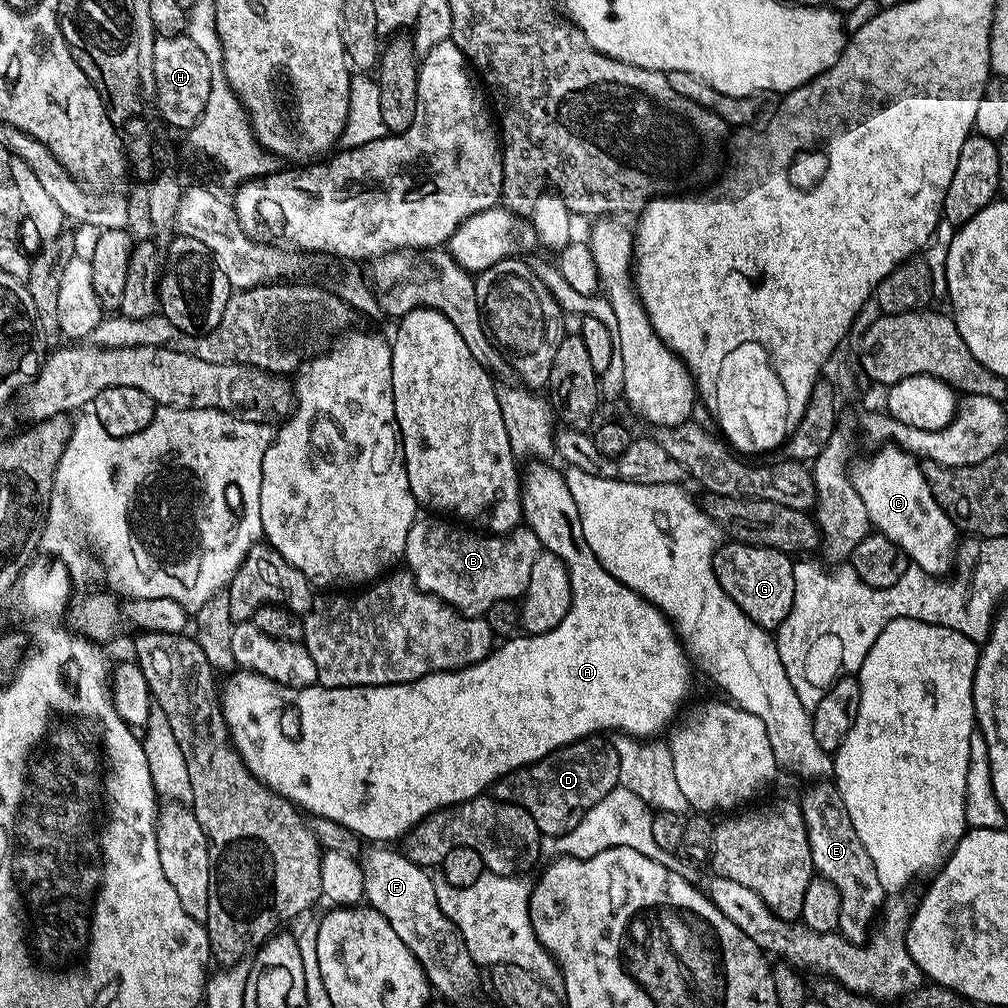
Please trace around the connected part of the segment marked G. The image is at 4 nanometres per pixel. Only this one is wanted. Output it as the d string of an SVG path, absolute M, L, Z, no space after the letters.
M721 543L712 559L712 569L726 594L758 626L769 630L780 627L794 606L793 557L773 548L753 544Z

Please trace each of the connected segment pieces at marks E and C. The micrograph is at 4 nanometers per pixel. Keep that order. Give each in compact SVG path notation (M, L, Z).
M818 780L808 788L798 803L803 812L803 821L806 822L813 869L819 877L830 881L839 892L839 935L847 938L852 944L863 944L869 939L870 929L873 927L872 918L875 914L877 917L881 911L886 893L878 880L874 862L871 861L866 846L858 838L849 810L835 783L830 780Z
M877 448L880 449L865 464L857 468L855 465L851 473L852 485L866 506L871 527L896 543L915 567L926 570L931 576L943 577L951 573L958 556L958 526L948 517L946 510L938 506L924 477L921 461L903 448Z

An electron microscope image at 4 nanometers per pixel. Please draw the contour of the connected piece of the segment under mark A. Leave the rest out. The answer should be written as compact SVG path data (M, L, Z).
M548 462L531 464L534 465L522 476L520 493L522 520L540 539L541 549L554 553L566 566L568 582L572 585L572 601L566 618L562 618L562 622L558 622L558 626L554 626L554 630L549 632L543 632L537 636L516 634L505 639L501 643L504 644L501 648L500 645L493 647L487 658L478 661L477 664L458 668L454 672L427 672L421 680L411 680L401 684L323 688L321 684L314 683L309 688L287 688L257 672L233 671L231 673L233 676L225 684L223 681L219 689L218 707L224 716L232 745L236 747L242 762L248 767L250 774L254 774L254 778L258 778L260 783L277 792L279 796L285 796L291 804L295 804L305 813L338 822L344 828L356 833L357 837L364 839L365 836L368 842L396 842L407 836L413 826L420 824L439 808L449 808L452 804L461 804L475 796L485 795L497 780L517 772L519 768L524 768L528 764L536 764L546 759L551 752L565 748L575 740L586 740L597 734L608 734L604 732L627 734L633 738L656 738L661 735L659 732L664 727L667 729L677 719L676 711L679 710L680 703L688 692L688 683L692 680L694 668L684 645L680 643L680 637L677 636L672 621L664 613L659 612L651 602L643 600L637 592L630 590L628 584L618 582L614 573L600 564L598 558L594 558L590 550L586 521L578 518L580 508L570 495L570 490L564 481L564 472L561 469L551 468L553 465Z

